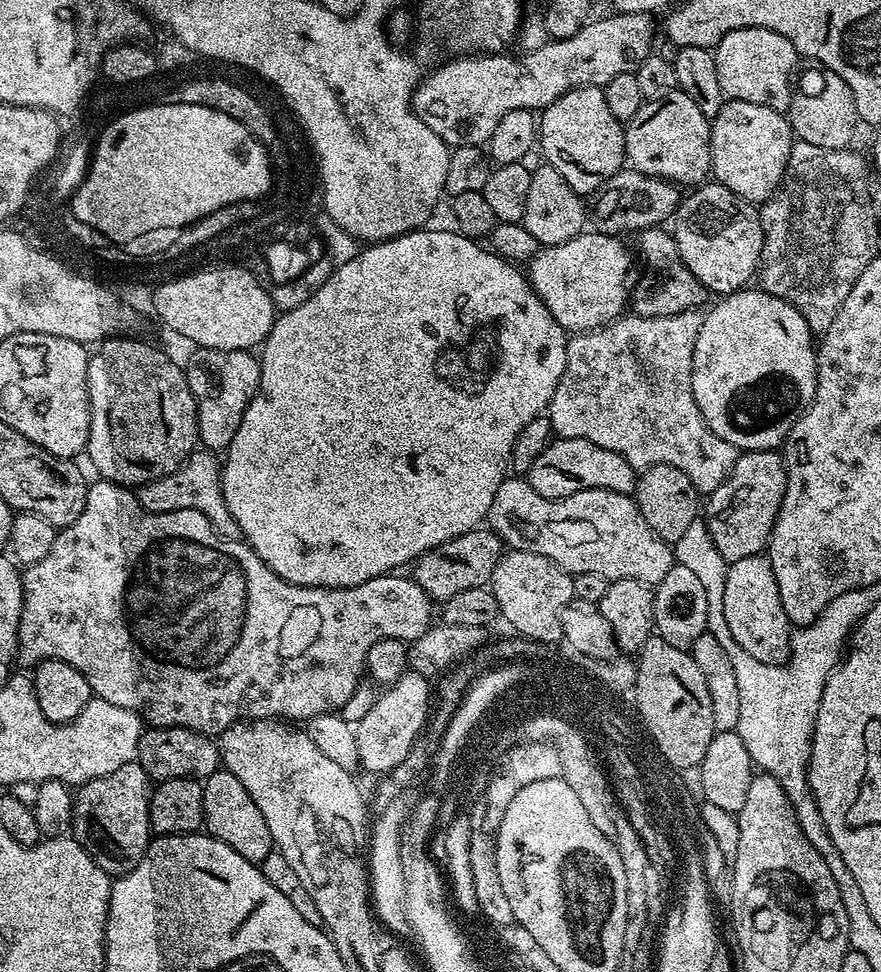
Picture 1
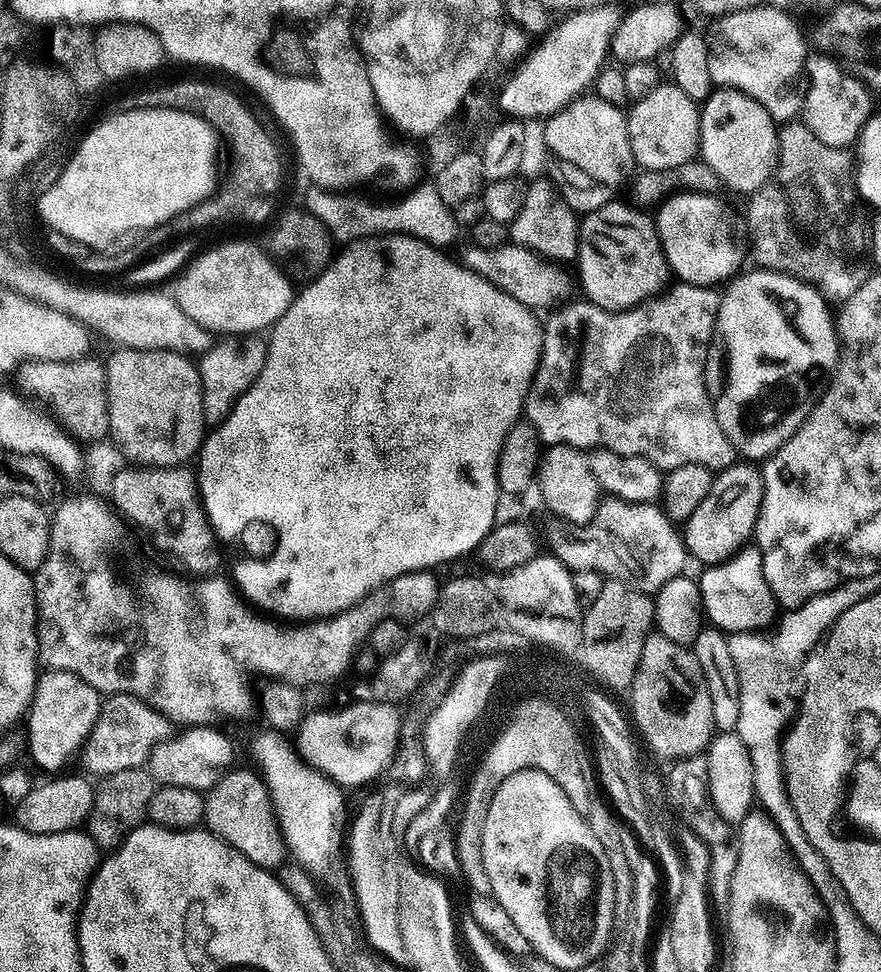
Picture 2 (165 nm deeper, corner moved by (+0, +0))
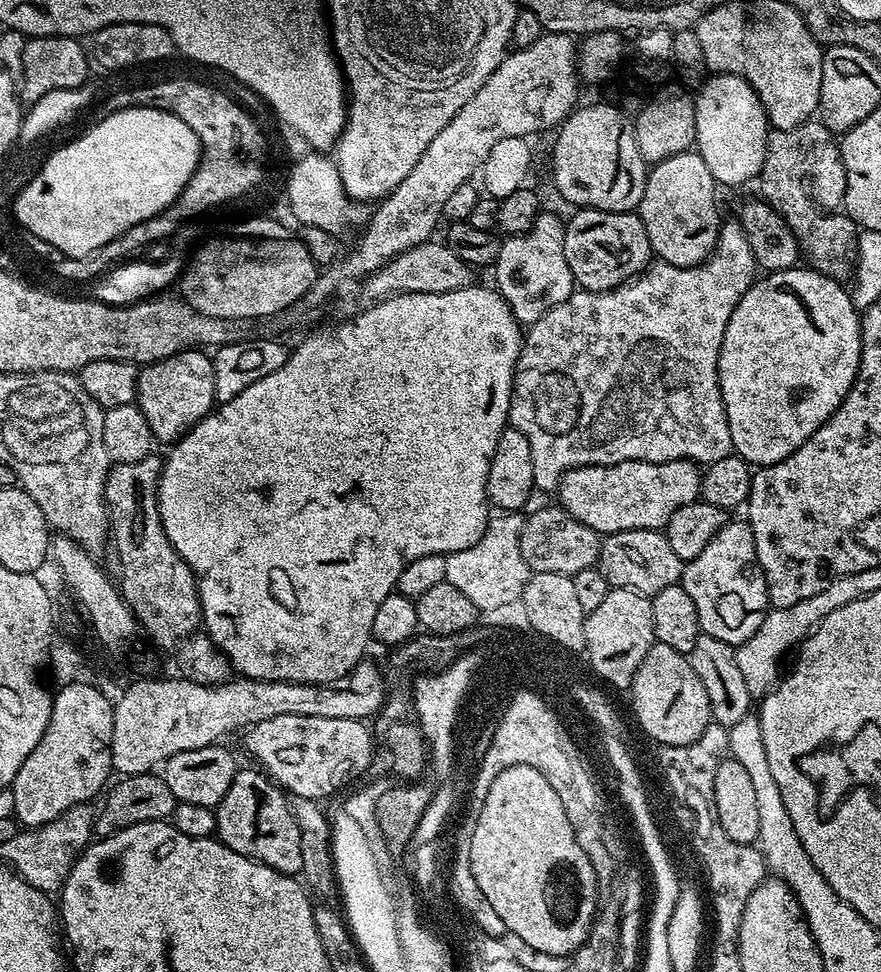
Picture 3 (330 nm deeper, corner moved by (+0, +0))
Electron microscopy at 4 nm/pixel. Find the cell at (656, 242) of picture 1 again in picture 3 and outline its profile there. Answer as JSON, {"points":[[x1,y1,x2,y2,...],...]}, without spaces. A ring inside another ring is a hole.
{"points":[[580,208,572,217,567,217,564,225,564,249,566,262,572,271,572,279,583,291,608,292,611,288,635,280,649,264,653,263,654,253,650,246,650,238,646,234,646,226,635,211,600,212,596,208]]}

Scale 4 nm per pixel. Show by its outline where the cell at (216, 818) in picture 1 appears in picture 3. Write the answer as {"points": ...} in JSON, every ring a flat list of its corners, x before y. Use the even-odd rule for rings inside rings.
{"points":[[252,768,246,769,245,772,244,769,237,771,236,777,230,782,230,790,226,790,222,802,216,805,214,809,216,814,215,835,220,843,225,844,230,850,251,860,257,860,260,864,270,866,282,874,296,876,303,873,302,834,292,813,289,797,282,791,281,786,269,779,263,771]]}

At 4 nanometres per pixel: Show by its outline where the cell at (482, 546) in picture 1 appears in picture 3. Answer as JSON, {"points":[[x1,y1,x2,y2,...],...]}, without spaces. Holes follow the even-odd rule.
{"points":[[559,506,540,508,524,521,522,558,532,572,557,572,563,576,575,576,578,570,597,567,602,547,601,533,575,520]]}

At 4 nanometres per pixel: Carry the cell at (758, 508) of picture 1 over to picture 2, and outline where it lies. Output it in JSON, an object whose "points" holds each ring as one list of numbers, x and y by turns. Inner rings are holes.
{"points":[[734,462,713,479,710,494,702,498,698,510,683,521,685,553,701,560,704,566,721,564,753,539,756,519,764,497,761,469,752,462],[744,463,744,464,740,464]]}

